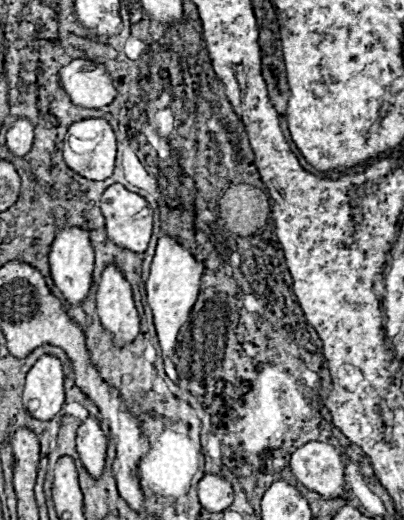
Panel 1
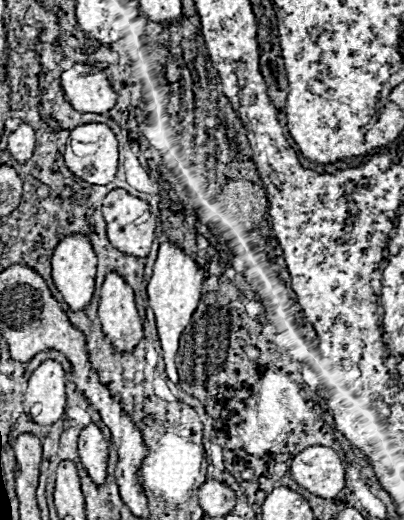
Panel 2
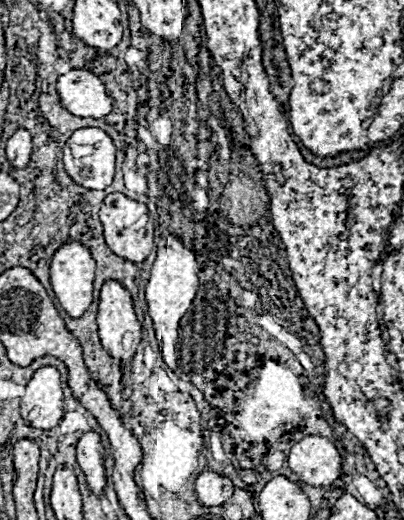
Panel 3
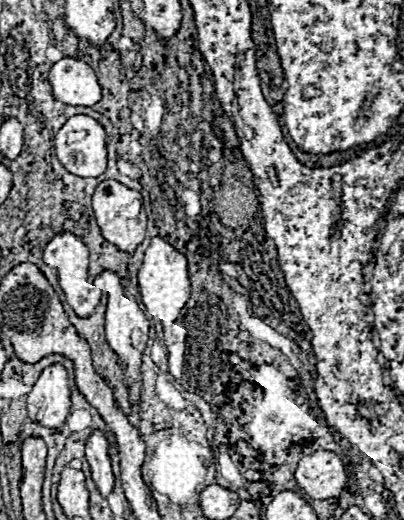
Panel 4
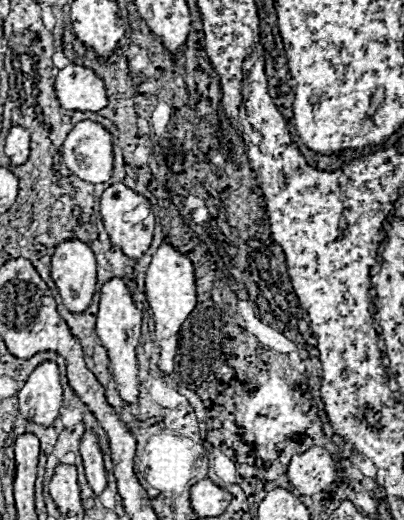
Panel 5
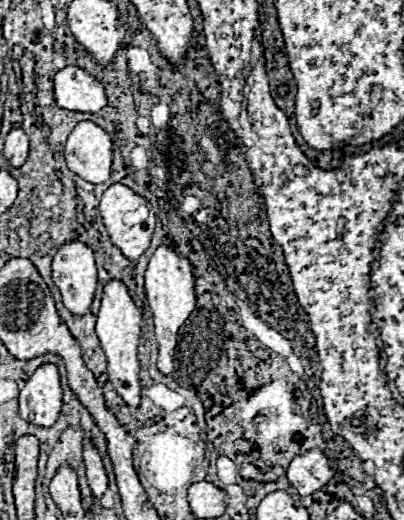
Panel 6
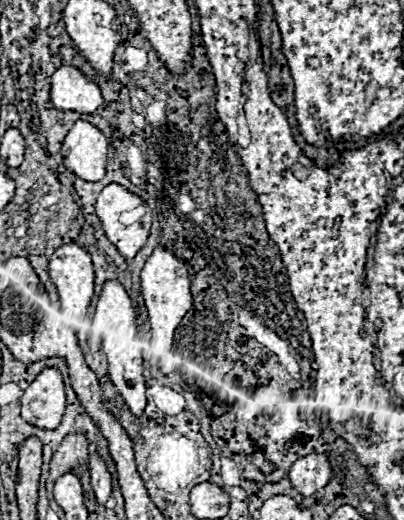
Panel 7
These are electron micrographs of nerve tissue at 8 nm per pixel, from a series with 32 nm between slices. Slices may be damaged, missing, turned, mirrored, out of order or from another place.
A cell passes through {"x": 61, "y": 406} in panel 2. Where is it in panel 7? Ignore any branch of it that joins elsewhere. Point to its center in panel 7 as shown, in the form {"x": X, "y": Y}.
{"x": 43, "y": 404}

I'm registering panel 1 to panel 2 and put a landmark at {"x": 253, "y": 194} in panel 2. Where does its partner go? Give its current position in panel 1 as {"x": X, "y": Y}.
{"x": 255, "y": 198}

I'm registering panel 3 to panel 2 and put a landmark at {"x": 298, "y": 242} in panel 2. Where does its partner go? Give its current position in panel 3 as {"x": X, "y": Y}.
{"x": 300, "y": 238}

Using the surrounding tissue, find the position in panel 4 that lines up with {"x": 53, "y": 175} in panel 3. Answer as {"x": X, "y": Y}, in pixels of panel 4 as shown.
{"x": 46, "y": 162}

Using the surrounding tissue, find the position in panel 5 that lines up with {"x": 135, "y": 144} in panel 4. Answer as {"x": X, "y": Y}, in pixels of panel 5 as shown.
{"x": 142, "y": 149}

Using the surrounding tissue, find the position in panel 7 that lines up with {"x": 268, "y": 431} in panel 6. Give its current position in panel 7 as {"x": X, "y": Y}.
{"x": 271, "y": 432}

